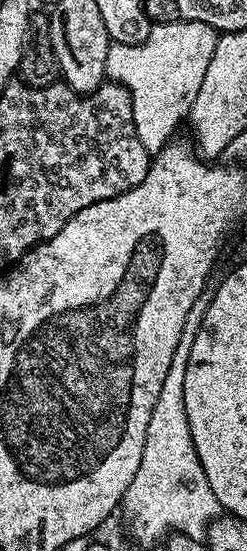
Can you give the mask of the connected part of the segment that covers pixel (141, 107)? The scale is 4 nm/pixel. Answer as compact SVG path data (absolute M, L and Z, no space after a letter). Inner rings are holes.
M155 22L148 33L148 41L140 45L111 42L108 49L106 74L130 91L136 133L147 153L156 153L175 138L174 130L181 119L183 122L189 116L212 59L208 25L173 22Z

